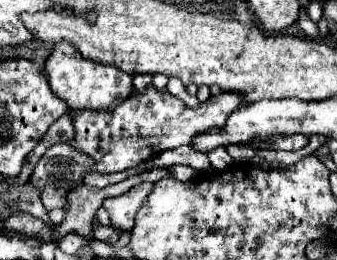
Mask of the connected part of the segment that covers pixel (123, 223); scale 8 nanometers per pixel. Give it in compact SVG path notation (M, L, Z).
M142 182L122 196L106 198L102 206L106 208L106 212L110 216L110 226L116 228L120 234L130 232L134 228L134 216L136 216L138 208L142 206L142 202L146 200L146 196L152 192L152 186L154 184L150 184L150 182Z

